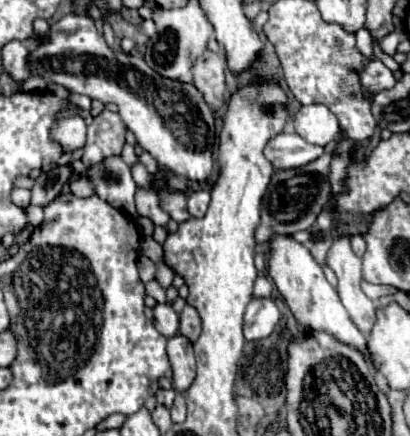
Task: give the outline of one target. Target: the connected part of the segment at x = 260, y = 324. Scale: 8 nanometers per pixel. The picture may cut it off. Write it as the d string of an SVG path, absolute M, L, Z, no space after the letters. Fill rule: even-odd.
M252 297L244 315L244 337L248 341L268 337L278 319L280 311L270 297Z

